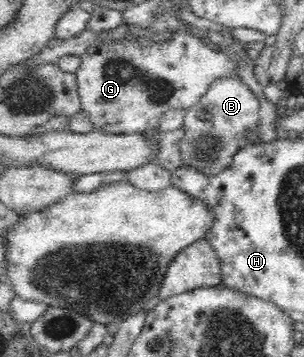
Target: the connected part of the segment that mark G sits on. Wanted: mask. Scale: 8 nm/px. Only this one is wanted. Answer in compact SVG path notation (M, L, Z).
M175 33L170 40L148 47L141 47L133 38L117 44L112 41L111 44L88 48L81 59L81 67L75 73L81 106L95 129L108 134L146 132L159 128L160 117L165 111L193 107L217 78L237 74L239 68L234 59L225 53L215 52L189 33Z

